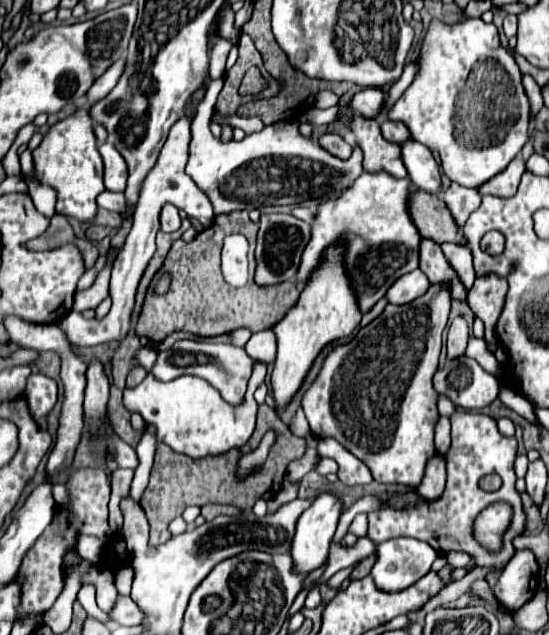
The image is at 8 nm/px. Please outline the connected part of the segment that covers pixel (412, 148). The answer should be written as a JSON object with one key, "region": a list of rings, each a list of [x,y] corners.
{"region":[[[418,141],[402,143],[402,161],[408,169],[412,183],[428,193],[440,193],[442,189],[442,171],[428,147]]]}

